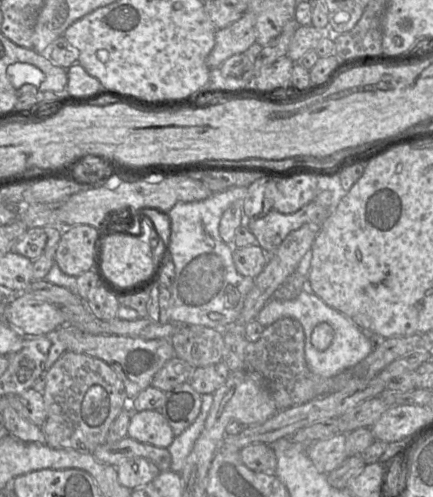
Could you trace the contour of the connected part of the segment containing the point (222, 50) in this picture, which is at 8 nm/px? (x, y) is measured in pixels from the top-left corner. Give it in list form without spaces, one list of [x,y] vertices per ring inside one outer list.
[[[247,11],[238,21],[216,30],[215,44],[206,59],[206,64],[212,72],[217,73],[226,59],[244,53],[255,42],[255,17]]]

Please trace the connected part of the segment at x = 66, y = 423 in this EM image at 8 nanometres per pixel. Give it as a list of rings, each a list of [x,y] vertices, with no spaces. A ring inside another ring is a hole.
[[[73,351],[63,353],[47,371],[43,397],[46,421],[41,428],[46,444],[90,453],[106,443],[111,424],[129,403],[123,381],[108,363]]]

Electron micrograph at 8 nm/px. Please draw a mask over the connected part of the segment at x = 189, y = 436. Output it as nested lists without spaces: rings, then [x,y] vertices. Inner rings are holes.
[[[210,393],[203,394],[201,402],[201,410],[195,421],[180,435],[176,436],[167,448],[171,454],[171,467],[170,470],[180,473],[186,458],[190,454],[196,440],[201,434],[208,413],[213,404],[214,395]]]

